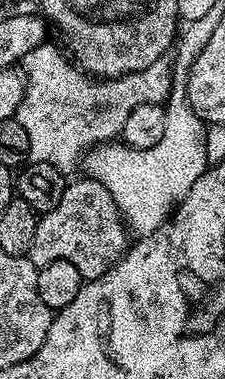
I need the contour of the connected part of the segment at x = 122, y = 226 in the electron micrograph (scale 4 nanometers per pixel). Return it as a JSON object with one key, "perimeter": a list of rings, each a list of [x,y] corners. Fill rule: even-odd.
{"perimeter":[[[83,176],[67,184],[64,195],[60,197],[60,203],[52,211],[41,214],[27,257],[38,269],[58,261],[74,263],[83,280],[91,281],[110,270],[126,252],[129,243],[128,227],[116,207],[115,200],[112,199],[111,192],[98,180]]]}

